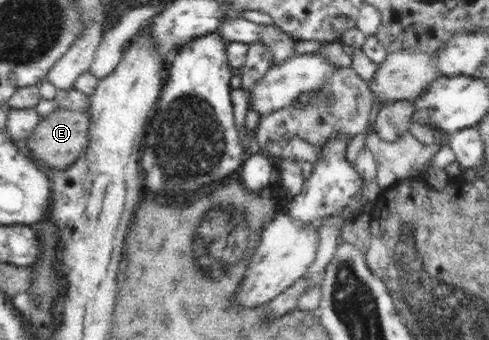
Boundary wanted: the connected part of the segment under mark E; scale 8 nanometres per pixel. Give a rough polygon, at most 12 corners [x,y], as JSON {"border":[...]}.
{"border":[[59,107],[24,139],[53,170],[86,148],[89,111]]}

